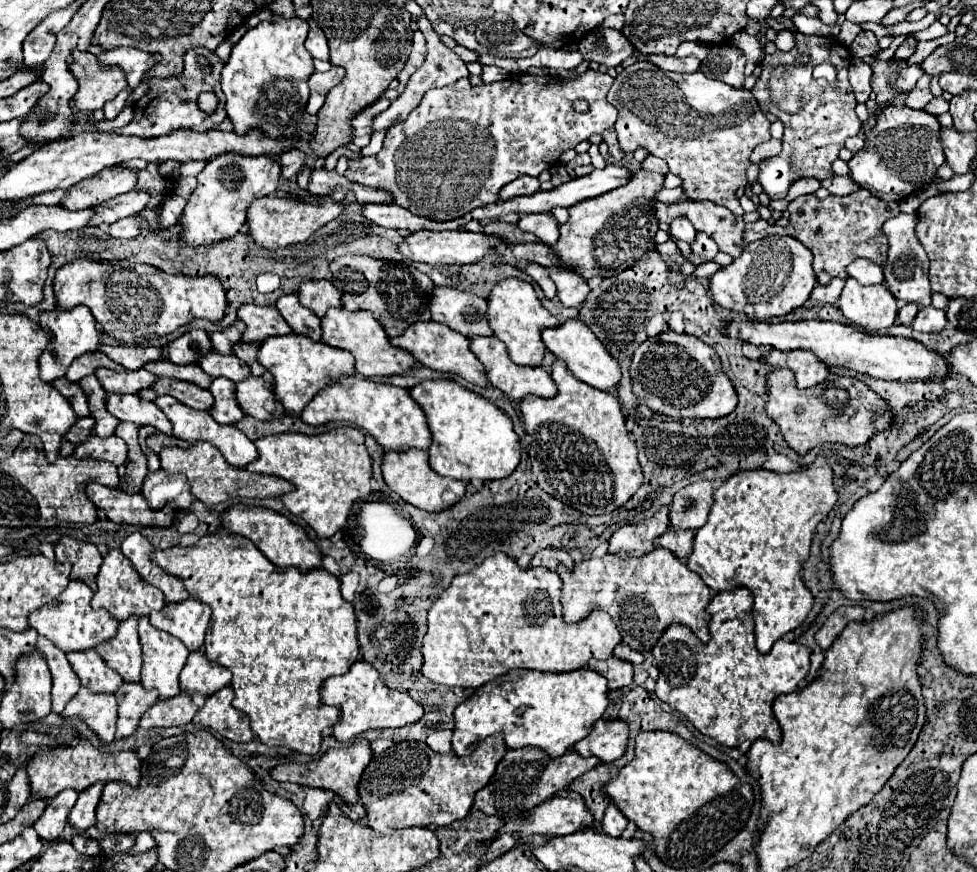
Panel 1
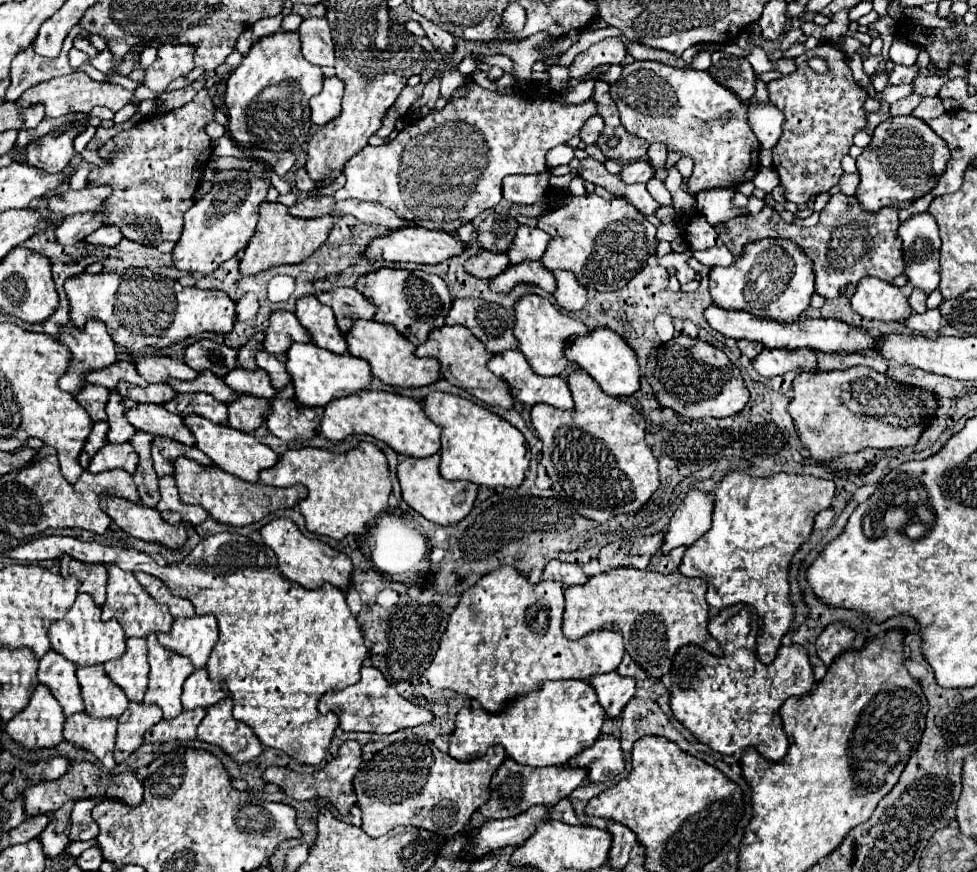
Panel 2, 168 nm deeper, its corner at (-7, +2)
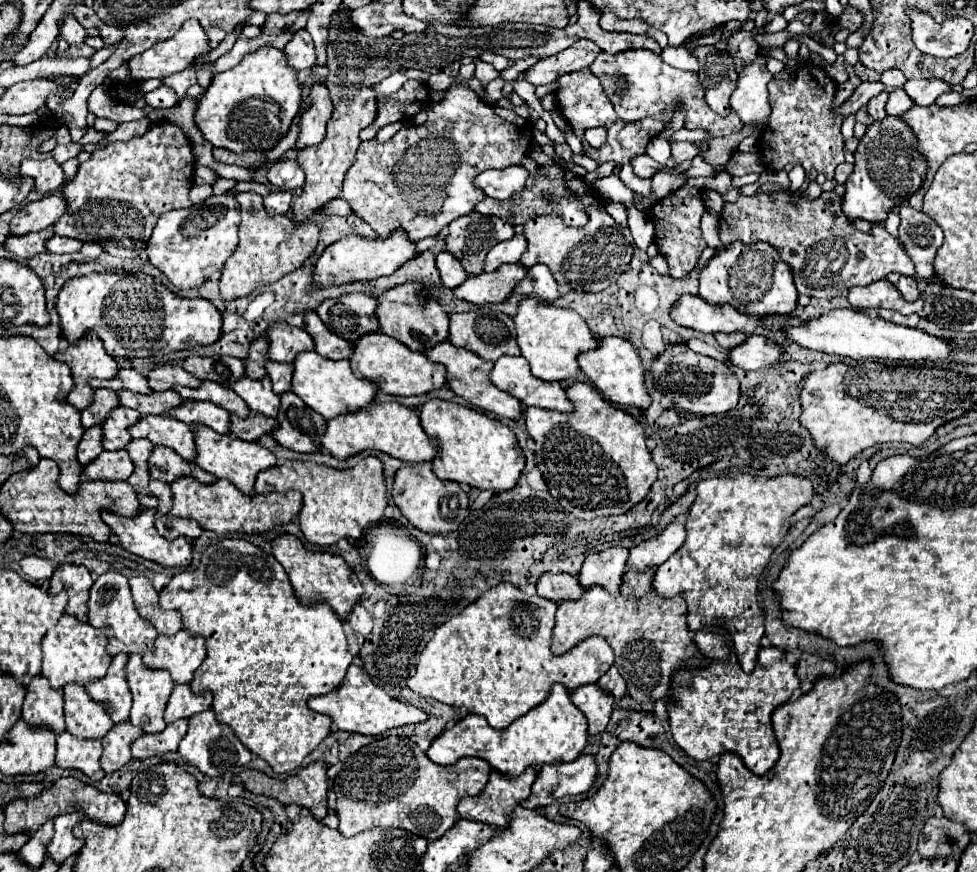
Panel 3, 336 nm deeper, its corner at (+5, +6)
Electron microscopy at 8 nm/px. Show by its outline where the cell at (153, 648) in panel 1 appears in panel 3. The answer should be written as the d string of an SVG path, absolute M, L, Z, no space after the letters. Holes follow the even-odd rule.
M132 655L128 659L128 663L126 663L126 681L128 681L128 687L130 687L132 697L134 697L134 703L132 703L132 709L130 709L130 723L144 729L144 733L160 733L160 729L166 727L162 715L164 715L168 697L170 697L170 693L174 689L172 679L164 671L152 673L152 669L144 669L142 657Z

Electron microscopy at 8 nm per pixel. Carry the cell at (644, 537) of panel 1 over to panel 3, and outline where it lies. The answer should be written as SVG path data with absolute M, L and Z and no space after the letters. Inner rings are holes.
M612 547L600 553L588 553L580 569L578 583L582 585L582 589L600 585L610 595L616 597L620 595L620 581L622 581L626 559L628 559L628 549L624 547Z

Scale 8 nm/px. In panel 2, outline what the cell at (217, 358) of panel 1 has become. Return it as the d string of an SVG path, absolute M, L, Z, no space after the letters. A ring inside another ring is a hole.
M236 367L224 375L224 383L236 393L252 393L264 399L272 399L276 395L276 389L270 385L268 373L264 373L264 369L250 371Z

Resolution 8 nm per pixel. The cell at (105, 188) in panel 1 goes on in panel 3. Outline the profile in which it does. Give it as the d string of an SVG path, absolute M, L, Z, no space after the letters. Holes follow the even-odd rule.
M50 193L34 203L28 203L18 209L10 221L10 235L22 237L34 231L52 227L64 215L64 199L58 193Z

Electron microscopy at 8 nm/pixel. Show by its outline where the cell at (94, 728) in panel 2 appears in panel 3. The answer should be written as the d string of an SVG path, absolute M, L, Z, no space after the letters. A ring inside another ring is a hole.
M60 733L56 737L56 765L60 769L78 769L94 783L104 777L104 771L98 765L102 743L100 741L76 741L76 737L68 733Z

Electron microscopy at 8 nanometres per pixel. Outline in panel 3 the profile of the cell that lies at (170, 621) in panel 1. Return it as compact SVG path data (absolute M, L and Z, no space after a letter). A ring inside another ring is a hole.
M184 629L172 637L158 637L152 653L144 653L142 661L148 669L166 669L176 685L190 683L194 669L204 661L206 647L202 637L188 637Z

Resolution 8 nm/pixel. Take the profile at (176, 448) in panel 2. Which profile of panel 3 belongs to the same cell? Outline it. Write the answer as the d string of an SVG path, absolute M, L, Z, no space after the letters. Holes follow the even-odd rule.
M156 447L152 451L148 467L150 467L152 479L160 479L166 483L172 483L180 477L194 477L200 483L214 483L216 481L216 477L212 477L204 469L200 469L196 463L188 465L188 461L180 461L180 457L176 457L176 453L172 453L172 449L164 449L164 447Z

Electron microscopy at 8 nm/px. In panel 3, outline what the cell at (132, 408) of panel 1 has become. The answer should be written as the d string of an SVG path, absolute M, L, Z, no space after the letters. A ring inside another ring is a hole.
M144 417L132 425L130 435L134 439L148 439L154 445L176 451L184 461L196 459L196 443L192 429L174 417Z

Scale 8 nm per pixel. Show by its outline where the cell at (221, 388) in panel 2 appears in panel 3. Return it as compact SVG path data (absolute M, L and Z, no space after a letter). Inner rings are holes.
M202 381L200 389L180 387L176 391L184 397L184 401L188 401L188 399L192 399L192 401L210 401L210 403L230 411L232 415L242 417L242 419L246 419L250 415L248 405L244 405L244 401L240 401L240 397L236 397L236 393L232 389L216 385L214 381Z

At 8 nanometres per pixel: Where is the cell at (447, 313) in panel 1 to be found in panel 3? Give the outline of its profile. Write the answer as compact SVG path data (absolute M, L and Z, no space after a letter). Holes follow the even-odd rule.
M480 307L478 311L458 313L450 317L450 343L456 347L464 347L484 361L496 361L502 355L520 355L520 347L516 343L516 329L512 317L496 311L494 307Z

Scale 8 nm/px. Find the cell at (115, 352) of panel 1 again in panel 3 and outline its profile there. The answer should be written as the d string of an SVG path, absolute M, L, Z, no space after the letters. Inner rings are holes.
M162 365L150 371L148 375L148 383L152 391L168 391L174 389L176 385L184 385L184 387L200 387L200 381L192 375L188 375L180 365Z

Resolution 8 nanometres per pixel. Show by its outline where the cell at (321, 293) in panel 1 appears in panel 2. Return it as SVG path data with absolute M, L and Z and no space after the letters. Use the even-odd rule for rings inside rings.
M338 287L332 291L322 291L322 293L318 291L316 299L334 309L336 323L342 333L344 329L348 329L348 325L352 325L352 321L374 317L372 305L368 305L368 301L364 301L364 295L360 295L352 287Z

